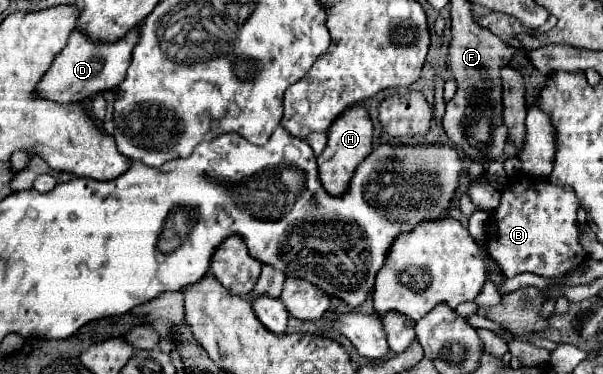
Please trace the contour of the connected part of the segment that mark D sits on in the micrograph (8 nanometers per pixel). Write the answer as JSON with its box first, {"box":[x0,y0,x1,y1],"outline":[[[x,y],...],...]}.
{"box":[37,27,139,103],"outline":[[[133,27],[125,37],[113,43],[93,41],[83,31],[75,29],[69,37],[67,47],[57,55],[51,69],[43,75],[37,93],[43,97],[51,97],[53,101],[67,103],[67,101],[83,101],[89,95],[117,87],[125,79],[131,61],[131,51],[137,45],[137,41],[139,41],[139,27]]]}

